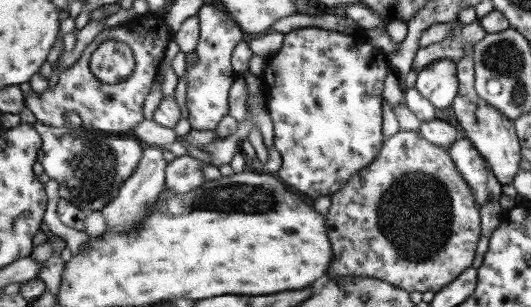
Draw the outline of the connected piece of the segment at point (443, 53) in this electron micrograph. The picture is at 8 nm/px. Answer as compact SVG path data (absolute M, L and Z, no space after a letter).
M474 21L468 25L457 22L451 35L436 44L419 49L413 70L419 74L427 65L438 60L452 60L458 64L466 58L465 50L470 45L476 46L486 36L488 32L480 22Z

